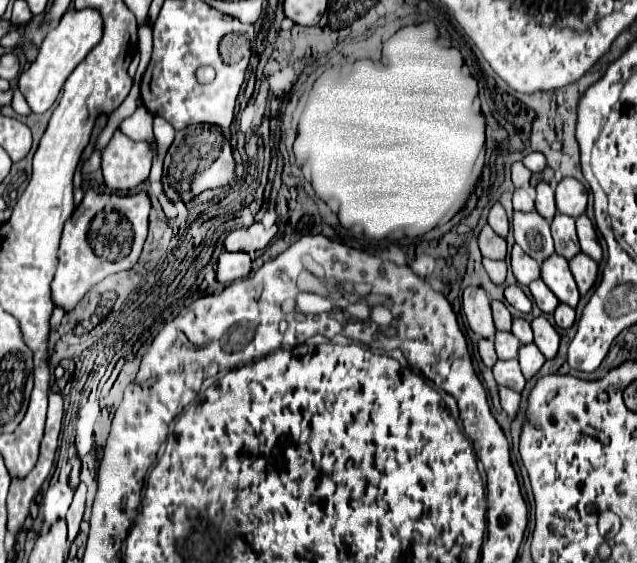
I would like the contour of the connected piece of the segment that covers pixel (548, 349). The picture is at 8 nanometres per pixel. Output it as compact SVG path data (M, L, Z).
M536 317L530 325L534 329L534 343L544 353L546 359L552 359L558 353L558 343L560 343L558 331L546 317Z

